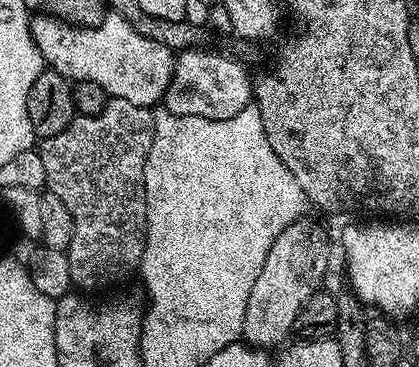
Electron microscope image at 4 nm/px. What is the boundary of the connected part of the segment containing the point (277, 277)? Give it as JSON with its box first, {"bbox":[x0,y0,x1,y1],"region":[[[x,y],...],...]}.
{"bbox":[242,221,330,348],"region":[[[306,221],[293,222],[276,236],[268,256],[264,256],[264,268],[260,268],[260,276],[256,276],[252,292],[248,292],[242,338],[255,348],[281,347],[294,334],[296,315],[304,308],[304,300],[323,285],[322,277],[330,262],[330,242],[316,223]]]}

